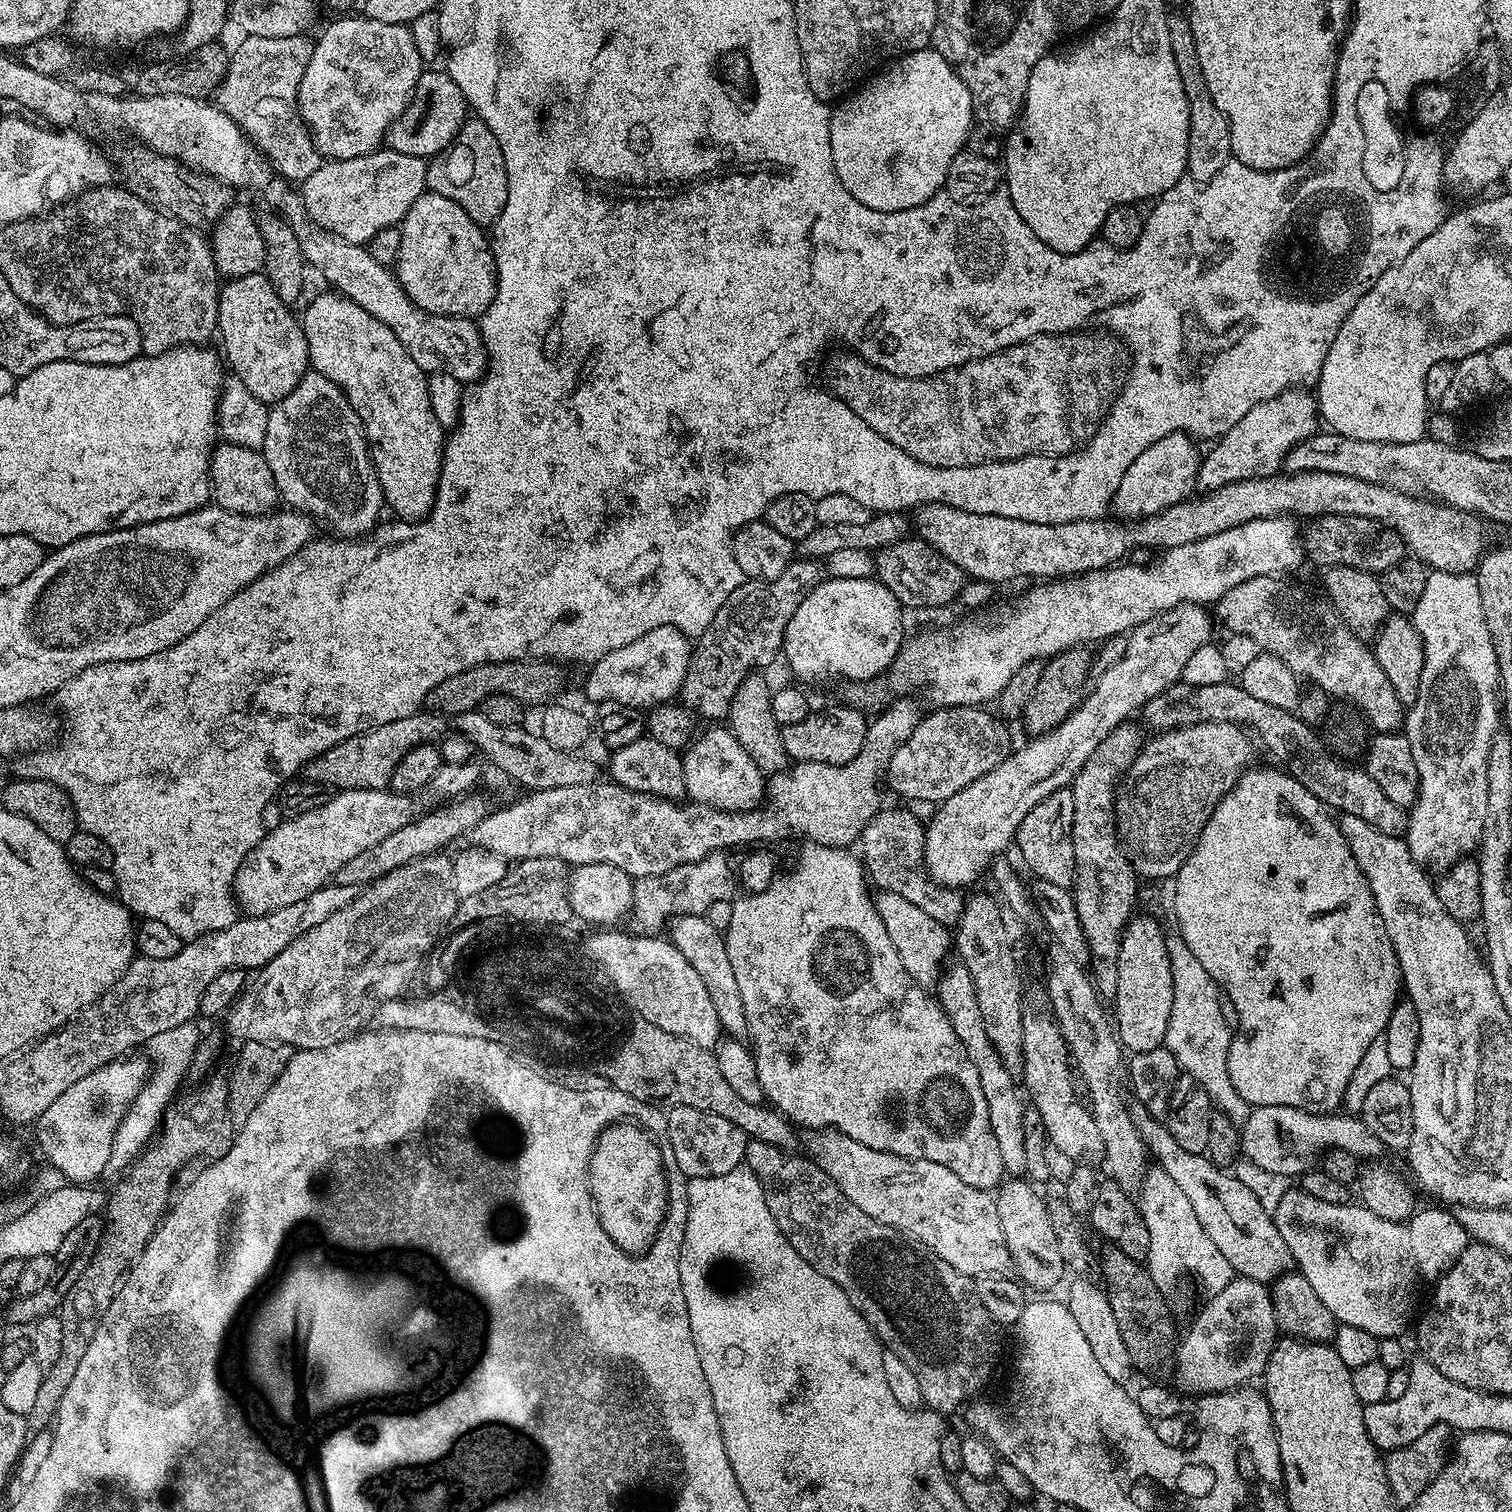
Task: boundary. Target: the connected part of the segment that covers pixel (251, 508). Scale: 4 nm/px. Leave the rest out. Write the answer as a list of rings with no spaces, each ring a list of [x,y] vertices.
[[[217,443],[212,450],[208,479],[210,496],[217,508],[225,508],[247,516],[265,516],[281,503],[274,474],[270,474],[270,466],[266,462],[264,453],[254,448]]]

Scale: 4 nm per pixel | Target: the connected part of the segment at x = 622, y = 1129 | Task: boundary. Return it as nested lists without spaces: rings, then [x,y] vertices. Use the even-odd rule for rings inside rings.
[[[621,1122],[609,1126],[594,1146],[588,1167],[588,1188],[592,1192],[598,1218],[614,1238],[633,1236],[636,1240],[645,1240],[645,1245],[650,1246],[664,1224],[664,1215],[668,1212],[668,1174],[664,1171],[661,1145],[656,1145],[656,1140],[657,1137],[647,1128],[635,1122]]]

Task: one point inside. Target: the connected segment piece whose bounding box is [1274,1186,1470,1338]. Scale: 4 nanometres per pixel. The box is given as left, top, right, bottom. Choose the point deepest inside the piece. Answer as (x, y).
(1366, 1270)

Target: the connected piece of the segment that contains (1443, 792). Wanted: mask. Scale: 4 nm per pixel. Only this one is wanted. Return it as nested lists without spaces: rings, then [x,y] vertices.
[[[1429,571],[1425,589],[1410,613],[1424,647],[1422,678],[1418,696],[1407,709],[1403,731],[1414,750],[1420,775],[1420,792],[1406,820],[1406,839],[1410,854],[1425,870],[1447,870],[1458,860],[1477,851],[1487,806],[1487,760],[1492,741],[1502,728],[1500,671],[1494,642],[1482,614],[1482,594],[1478,594],[1475,575],[1466,572]]]

